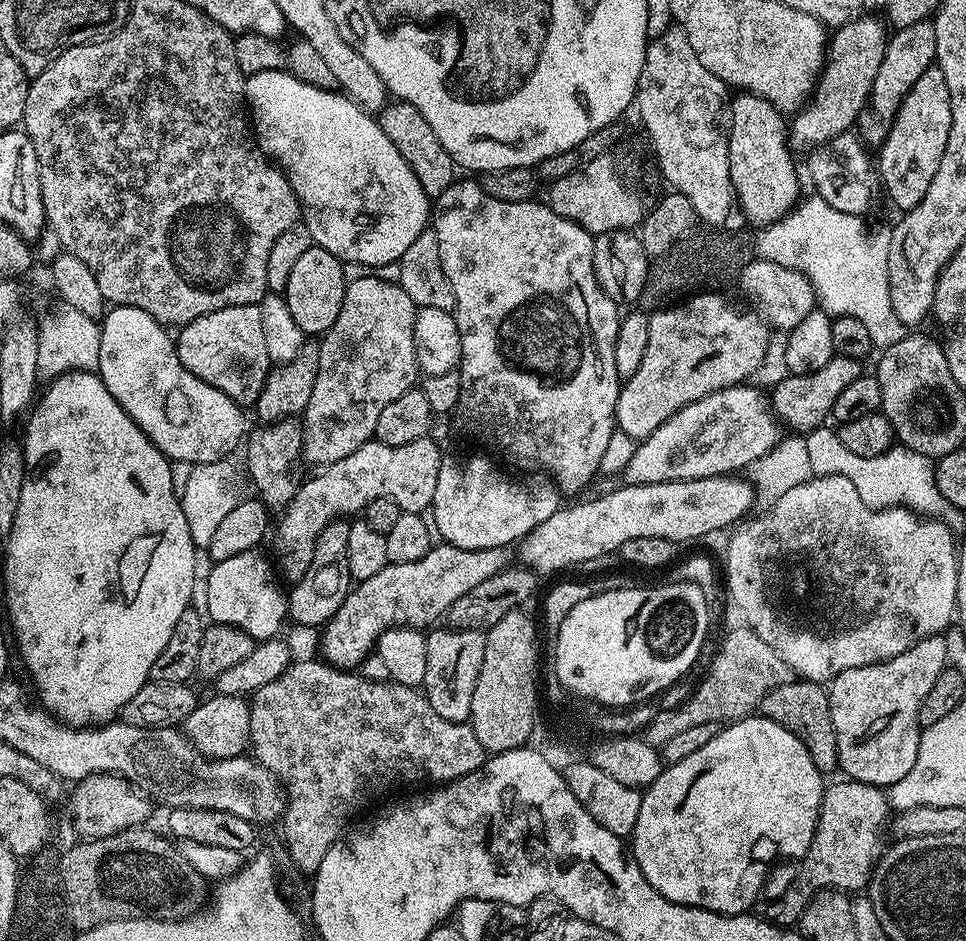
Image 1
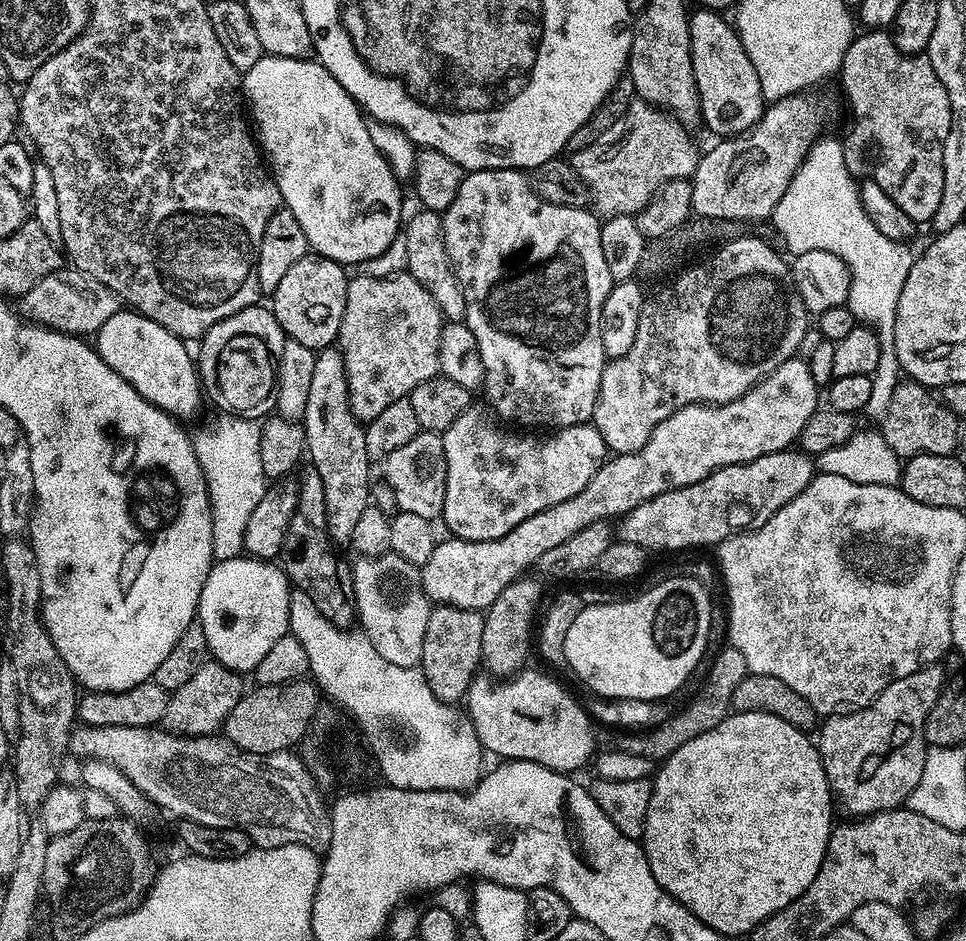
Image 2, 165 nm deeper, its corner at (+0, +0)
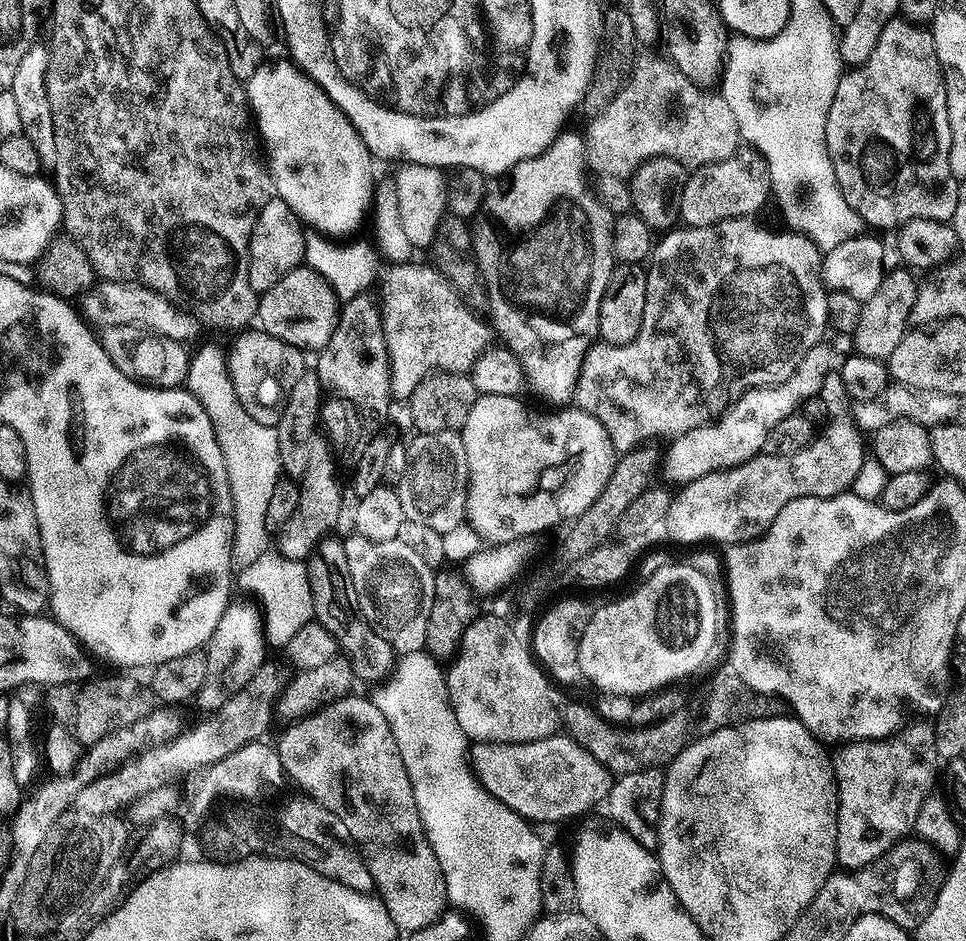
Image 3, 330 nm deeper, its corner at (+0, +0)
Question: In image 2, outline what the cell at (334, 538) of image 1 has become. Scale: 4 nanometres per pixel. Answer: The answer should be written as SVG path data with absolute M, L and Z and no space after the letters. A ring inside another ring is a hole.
M339 347L317 351L302 427L307 459L318 470L318 478L322 478L326 490L326 526L330 538L333 545L351 545L358 517L370 507L370 457L366 454L365 425L356 419L348 401L344 355Z

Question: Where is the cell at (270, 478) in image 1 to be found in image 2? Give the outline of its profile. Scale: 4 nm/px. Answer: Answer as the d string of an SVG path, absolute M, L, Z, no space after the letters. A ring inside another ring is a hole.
M304 467L298 472L298 506L294 510L294 518L290 518L290 526L286 530L286 538L282 542L278 560L289 581L310 597L330 623L337 624L340 628L351 629L357 619L352 569L347 563L344 565L340 561L340 556L336 553L339 551L334 547L328 533L326 490L322 486L322 478L318 478L316 468Z

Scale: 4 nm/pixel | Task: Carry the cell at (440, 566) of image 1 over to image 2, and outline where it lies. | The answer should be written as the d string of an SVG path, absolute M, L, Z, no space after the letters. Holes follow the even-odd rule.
M793 358L782 362L764 380L759 380L752 389L738 398L725 404L691 404L666 418L650 434L646 446L642 450L613 455L605 459L604 465L597 470L594 478L574 494L574 498L566 498L566 502L558 502L558 506L550 506L530 518L526 522L518 522L510 534L502 534L502 538L493 540L457 540L441 539L430 554L430 558L420 568L420 581L428 599L437 605L449 604L455 608L474 608L487 610L510 586L510 582L519 580L546 554L553 546L562 546L566 538L574 538L578 530L586 530L586 526L594 526L594 522L603 520L612 522L626 515L630 510L640 509L642 502L654 498L658 494L666 494L670 490L678 490L682 486L690 486L716 471L717 468L745 464L754 458L762 458L766 454L783 452L791 449L799 441L802 426L810 422L810 414L814 414L822 400L822 392L814 382L814 374L810 374L808 361L804 358Z

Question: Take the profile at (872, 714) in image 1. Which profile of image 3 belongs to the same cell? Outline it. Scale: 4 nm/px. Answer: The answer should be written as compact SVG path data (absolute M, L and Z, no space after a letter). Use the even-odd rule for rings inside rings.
M920 719L924 720L905 723L883 740L854 740L845 743L841 747L844 749L837 756L831 757L832 774L836 781L836 862L841 869L860 870L867 867L868 862L879 861L915 829L922 802L933 795L935 788L932 787L938 784L934 730L931 719Z

